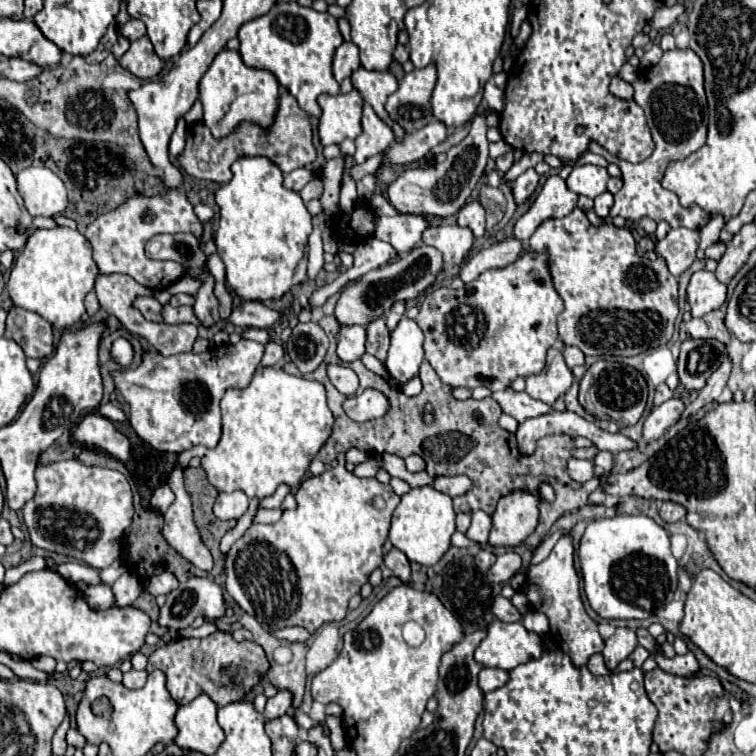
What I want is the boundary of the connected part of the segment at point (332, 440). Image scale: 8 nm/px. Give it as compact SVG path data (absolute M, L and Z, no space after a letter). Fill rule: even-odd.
M328 315L328 317L322 317L322 319L320 319L320 327L322 327L322 329L328 333L328 337L330 337L330 349L328 349L322 365L320 365L316 371L312 371L310 375L306 375L306 377L316 379L316 381L320 381L320 383L326 387L328 407L330 407L330 411L334 413L334 419L336 419L334 425L332 425L332 435L328 437L326 445L320 449L320 459L322 459L326 465L330 465L330 463L336 459L336 453L348 451L348 449L352 449L352 447L362 449L362 451L366 451L366 453L370 453L370 455L380 455L380 451L382 451L382 453L394 453L394 455L398 455L398 457L402 457L402 459L406 459L408 455L416 453L416 455L420 455L420 457L426 461L426 465L428 465L428 475L430 475L430 477L440 477L440 475L466 475L466 477L470 477L472 489L462 495L462 509L456 509L456 513L462 513L462 511L464 511L464 513L470 513L470 511L482 509L482 511L486 511L488 515L492 515L494 509L496 509L498 499L504 497L504 495L508 495L508 493L512 493L512 491L516 491L516 489L524 489L524 491L530 491L530 493L534 493L534 495L538 493L540 521L538 521L536 541L530 543L532 547L538 547L538 545L540 545L542 537L550 531L550 527L558 521L558 517L562 517L562 515L568 513L568 511L580 509L580 507L586 503L588 495L600 487L602 477L598 477L598 475L596 475L594 479L586 481L586 483L576 483L576 481L572 481L572 479L568 477L568 473L566 473L566 459L568 459L568 449L570 449L570 445L572 445L572 437L568 437L568 435L548 435L548 437L542 437L542 439L538 439L536 451L534 451L532 455L522 455L520 449L518 449L516 437L514 437L512 433L504 431L504 429L498 425L498 417L502 415L502 411L500 411L500 405L496 405L496 401L494 401L492 397L486 397L486 399L482 399L482 401L474 401L474 399L458 401L458 399L454 399L454 397L452 397L452 387L448 387L448 385L444 385L444 383L440 381L440 377L436 375L436 371L432 369L432 366L426 360L424 360L420 366L420 379L422 379L422 383L424 383L422 393L416 395L416 397L406 397L400 389L390 387L390 383L388 383L386 379L382 379L380 375L364 369L362 361L356 359L356 361L352 363L352 369L354 369L354 371L358 373L358 377L360 377L360 389L370 389L370 387L372 387L372 389L378 389L380 393L384 393L384 395L388 397L390 409L384 413L384 417L370 419L370 421L364 421L364 423L356 423L356 421L348 419L346 413L342 413L342 403L344 403L346 395L342 395L342 393L330 383L330 379L328 379L328 375L326 375L326 365L328 365L328 363L334 363L334 361L340 361L340 357L336 355L336 341L338 341L340 323L338 323L332 315ZM426 403L432 403L432 407L434 407L434 423L430 423L430 425L424 423L422 417L420 417L422 407L424 407ZM476 415L482 415L482 421L478 421ZM542 481L546 481L546 483L550 483L550 485L554 487L556 499L554 499L552 503L544 501L542 495L540 495L540 483L542 483Z

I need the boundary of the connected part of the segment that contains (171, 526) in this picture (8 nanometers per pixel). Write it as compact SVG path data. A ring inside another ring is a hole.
M174 469L170 473L168 485L174 491L176 501L164 513L164 537L184 559L188 559L190 563L194 563L196 567L200 567L204 571L210 571L212 555L204 547L200 533L194 525L190 497L188 497L188 493L184 489L184 481L182 481L182 469Z

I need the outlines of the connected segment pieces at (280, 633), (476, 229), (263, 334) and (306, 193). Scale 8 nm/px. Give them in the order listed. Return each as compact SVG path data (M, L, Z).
M284 627L284 629L272 631L272 635L278 639L286 639L286 641L308 641L310 639L310 633L304 627Z
M472 199L470 203L466 203L466 205L458 211L458 223L460 223L462 227L470 227L476 237L478 237L478 235L484 235L486 211L484 211L484 207L480 205L478 199Z
M248 329L246 333L242 333L242 337L266 345L266 343L270 341L270 331L268 331L268 329Z
M316 177L316 179L312 179L302 191L300 191L300 197L308 203L310 199L320 199L320 195L322 195L322 181Z

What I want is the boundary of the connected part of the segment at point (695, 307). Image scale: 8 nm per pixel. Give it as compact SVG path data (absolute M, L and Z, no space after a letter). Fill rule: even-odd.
M702 269L692 275L686 295L692 317L702 317L726 301L726 285L720 283L714 273Z

